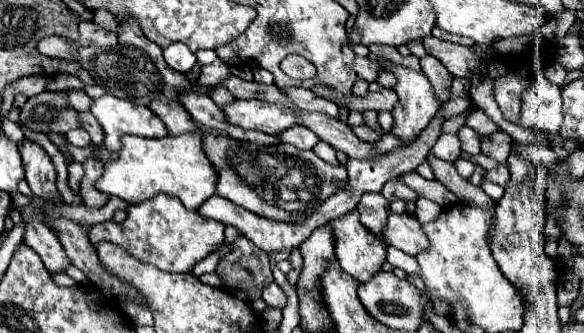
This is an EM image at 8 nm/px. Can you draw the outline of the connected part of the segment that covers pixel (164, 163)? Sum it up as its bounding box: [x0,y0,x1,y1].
[97,134,215,210]

